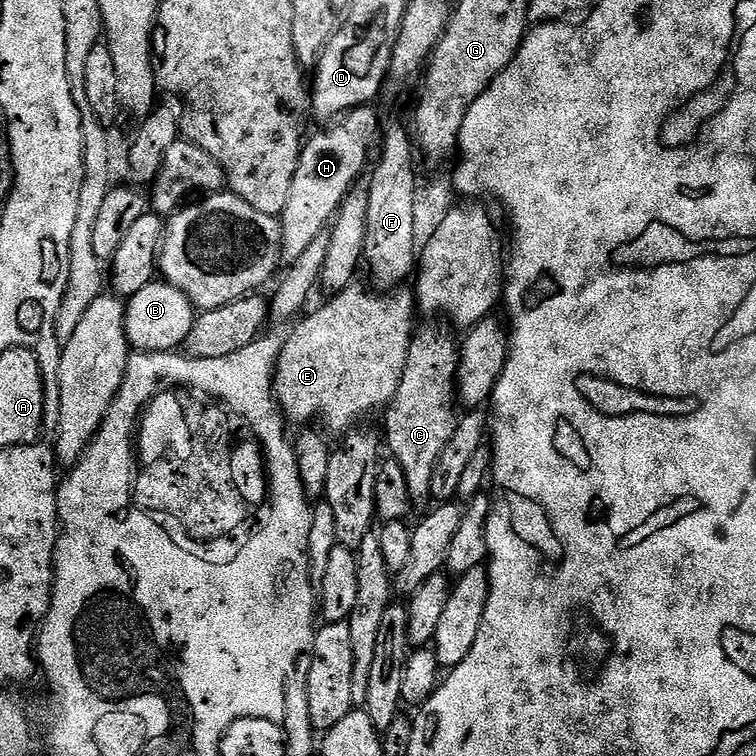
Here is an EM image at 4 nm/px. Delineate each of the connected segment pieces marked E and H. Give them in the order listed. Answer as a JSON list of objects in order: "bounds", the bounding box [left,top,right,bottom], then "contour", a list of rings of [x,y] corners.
[{"bounds":[274,286,418,429],"contour":[[[359,286],[347,288],[328,298],[317,312],[310,313],[292,333],[287,333],[276,363],[274,387],[279,411],[291,423],[293,420],[296,426],[304,426],[317,416],[332,428],[347,429],[363,421],[360,420],[363,416],[379,413],[392,401],[398,382],[402,382],[402,370],[406,368],[408,348],[412,345],[412,314],[418,310],[413,289],[406,287],[376,292],[367,292]]]},{"bounds":[278,106,376,265],"contour":[[[372,106],[351,108],[349,112],[335,117],[324,126],[317,136],[309,135],[301,147],[298,170],[294,170],[294,182],[290,185],[286,210],[282,210],[278,217],[280,259],[285,265],[295,263],[305,253],[310,242],[325,233],[331,225],[332,217],[340,208],[340,203],[360,178],[358,176],[368,160],[368,151],[372,148],[372,135],[376,132],[374,109]]]}]

